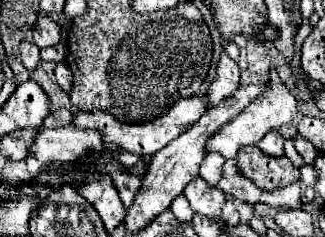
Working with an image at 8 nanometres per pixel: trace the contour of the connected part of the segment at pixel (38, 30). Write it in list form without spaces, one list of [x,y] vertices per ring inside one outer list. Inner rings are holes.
[[[39,19],[35,29],[33,29],[33,41],[37,43],[39,49],[53,47],[61,41],[61,27],[53,19]]]

